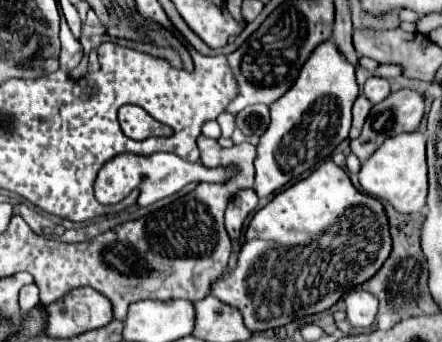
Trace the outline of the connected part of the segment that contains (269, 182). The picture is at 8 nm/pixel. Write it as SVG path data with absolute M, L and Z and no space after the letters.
M331 40L317 46L313 56L305 62L305 68L301 68L293 88L271 106L271 122L257 144L255 156L257 196L271 196L333 154L335 146L349 136L351 106L357 94L355 66L341 56Z

